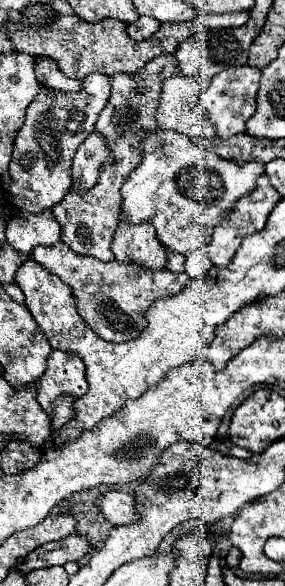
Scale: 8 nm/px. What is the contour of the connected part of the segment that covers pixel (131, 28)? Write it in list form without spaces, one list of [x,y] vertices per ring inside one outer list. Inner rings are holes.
[[[139,16],[137,22],[129,24],[127,26],[127,34],[133,38],[133,40],[145,40],[149,36],[153,36],[159,28],[159,22],[153,20],[151,16]]]

